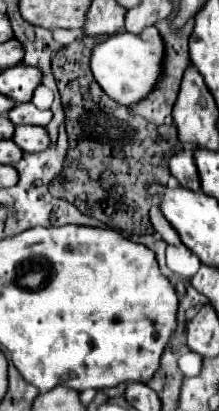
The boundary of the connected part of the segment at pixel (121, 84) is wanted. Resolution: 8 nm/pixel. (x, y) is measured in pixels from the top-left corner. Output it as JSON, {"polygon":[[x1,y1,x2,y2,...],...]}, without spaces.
{"polygon":[[147,27,141,35,129,35,127,31,115,33,101,41,91,55,91,71,101,85,101,89,117,103,131,107,143,101,157,85,163,75,165,41,157,27]]}

